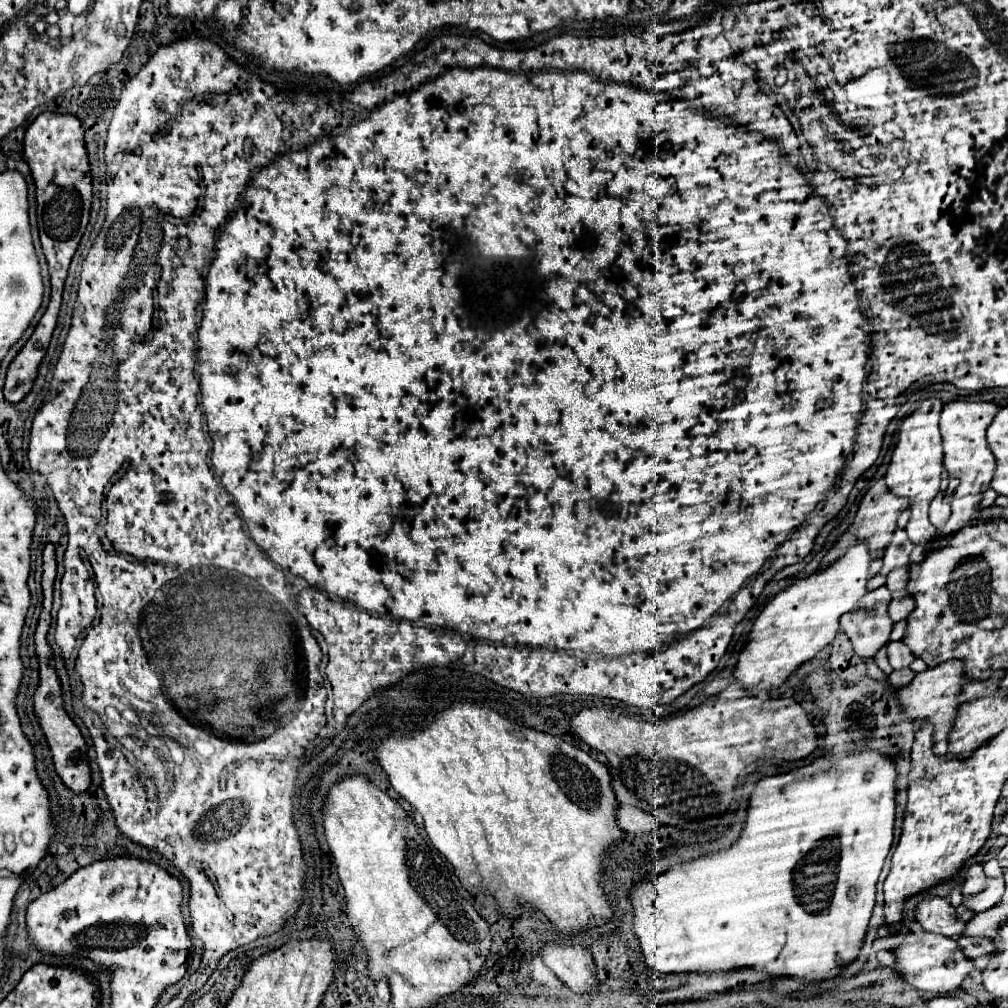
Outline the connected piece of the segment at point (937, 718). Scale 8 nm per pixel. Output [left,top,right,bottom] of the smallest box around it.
[899,661,965,757]

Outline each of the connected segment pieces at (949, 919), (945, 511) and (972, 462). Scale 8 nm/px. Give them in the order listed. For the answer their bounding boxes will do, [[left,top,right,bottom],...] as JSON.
[[917,895,965,937],[929,495,949,529],[941,401,997,497]]

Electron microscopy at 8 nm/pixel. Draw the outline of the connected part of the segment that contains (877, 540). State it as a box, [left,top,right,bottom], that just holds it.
[819,489,909,569]

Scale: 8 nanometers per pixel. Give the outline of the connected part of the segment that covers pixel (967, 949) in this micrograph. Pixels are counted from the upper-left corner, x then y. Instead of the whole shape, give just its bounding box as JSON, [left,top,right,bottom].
[963,939,997,957]

